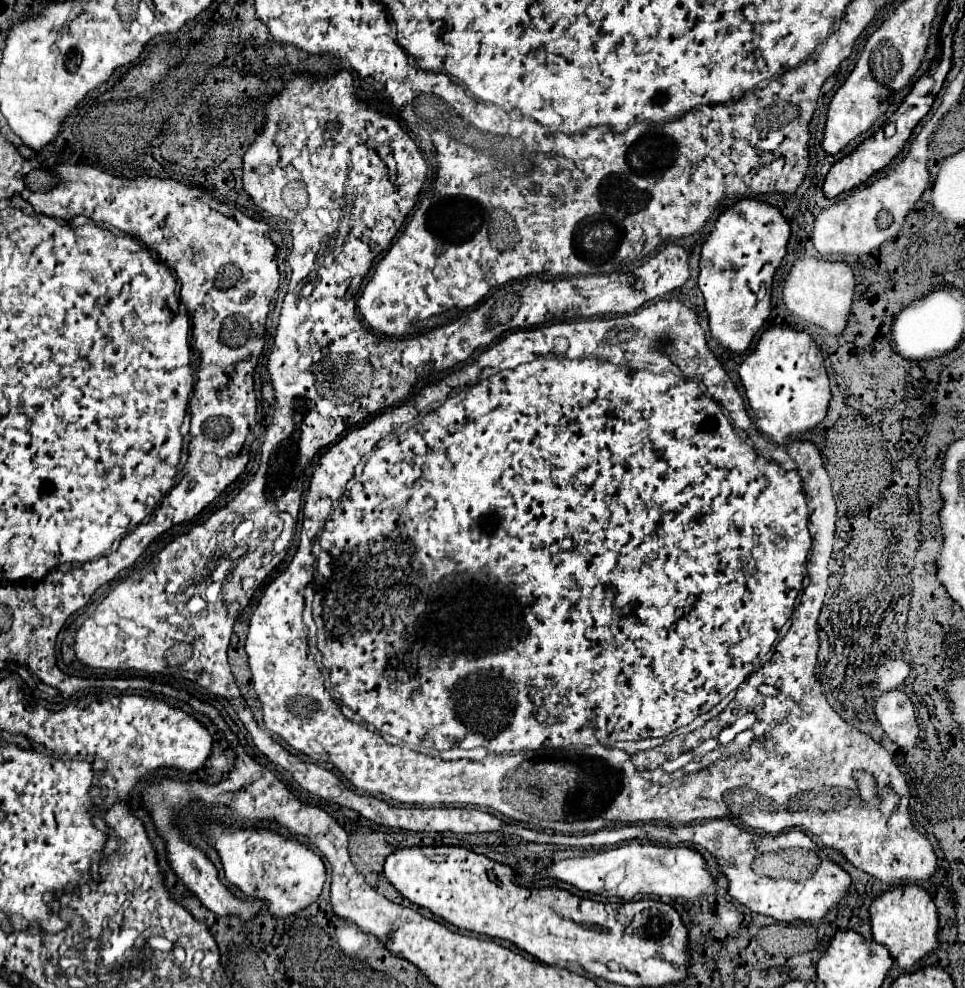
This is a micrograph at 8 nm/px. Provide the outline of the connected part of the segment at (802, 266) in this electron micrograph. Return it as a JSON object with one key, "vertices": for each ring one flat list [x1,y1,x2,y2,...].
{"vertices":[[804,256,794,264,784,282,784,304,800,320,816,324,832,336,842,336,854,300,854,286,854,272,846,262,828,262]]}

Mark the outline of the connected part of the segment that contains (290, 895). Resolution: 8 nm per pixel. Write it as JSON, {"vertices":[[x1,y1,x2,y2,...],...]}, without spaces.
{"vertices":[[208,820,208,836,214,848,218,848,220,852,226,878,236,888,240,888,248,898,262,900,274,918,288,918,318,900,324,880,326,880,326,868,324,868,322,858,310,848,306,848,304,844,296,840,286,840,270,830,228,830,216,820]]}

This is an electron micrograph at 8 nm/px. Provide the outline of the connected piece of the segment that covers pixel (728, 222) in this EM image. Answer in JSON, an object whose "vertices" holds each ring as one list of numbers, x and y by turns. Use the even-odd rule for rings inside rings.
{"vertices":[[740,200,732,208,728,208,726,212,722,212,722,216,716,220,714,230,710,232,710,236,706,238,706,242,702,246,698,286,700,286,700,292,704,296,704,306,706,312,708,312,712,338,724,350,730,350,730,352,736,352,736,354,746,354,754,336,764,326,764,322,768,320,770,310,750,310,750,306,756,304,756,300,758,300,760,284,772,282,776,270,780,268,780,264,786,256,788,238,790,238,790,224,786,222,786,218,780,214,778,208,774,208,766,202,760,202,760,200],[706,260,712,262,712,268,704,266]]}

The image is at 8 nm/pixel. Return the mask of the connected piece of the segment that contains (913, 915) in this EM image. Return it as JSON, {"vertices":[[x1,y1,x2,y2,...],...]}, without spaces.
{"vertices":[[896,886,888,890,888,894,876,898,874,906,870,906,870,924,874,940,886,946,890,956,906,972,938,950,938,908,924,888]]}

